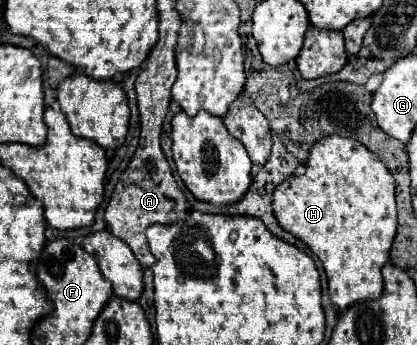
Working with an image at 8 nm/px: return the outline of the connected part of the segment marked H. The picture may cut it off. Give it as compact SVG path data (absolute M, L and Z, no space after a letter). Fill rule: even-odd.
M328 135L312 145L306 171L302 175L292 175L274 189L274 215L282 229L300 237L312 253L322 261L328 277L328 293L332 303L346 311L352 303L364 299L378 299L382 295L380 269L390 261L390 245L396 235L396 183L386 165L360 141Z

